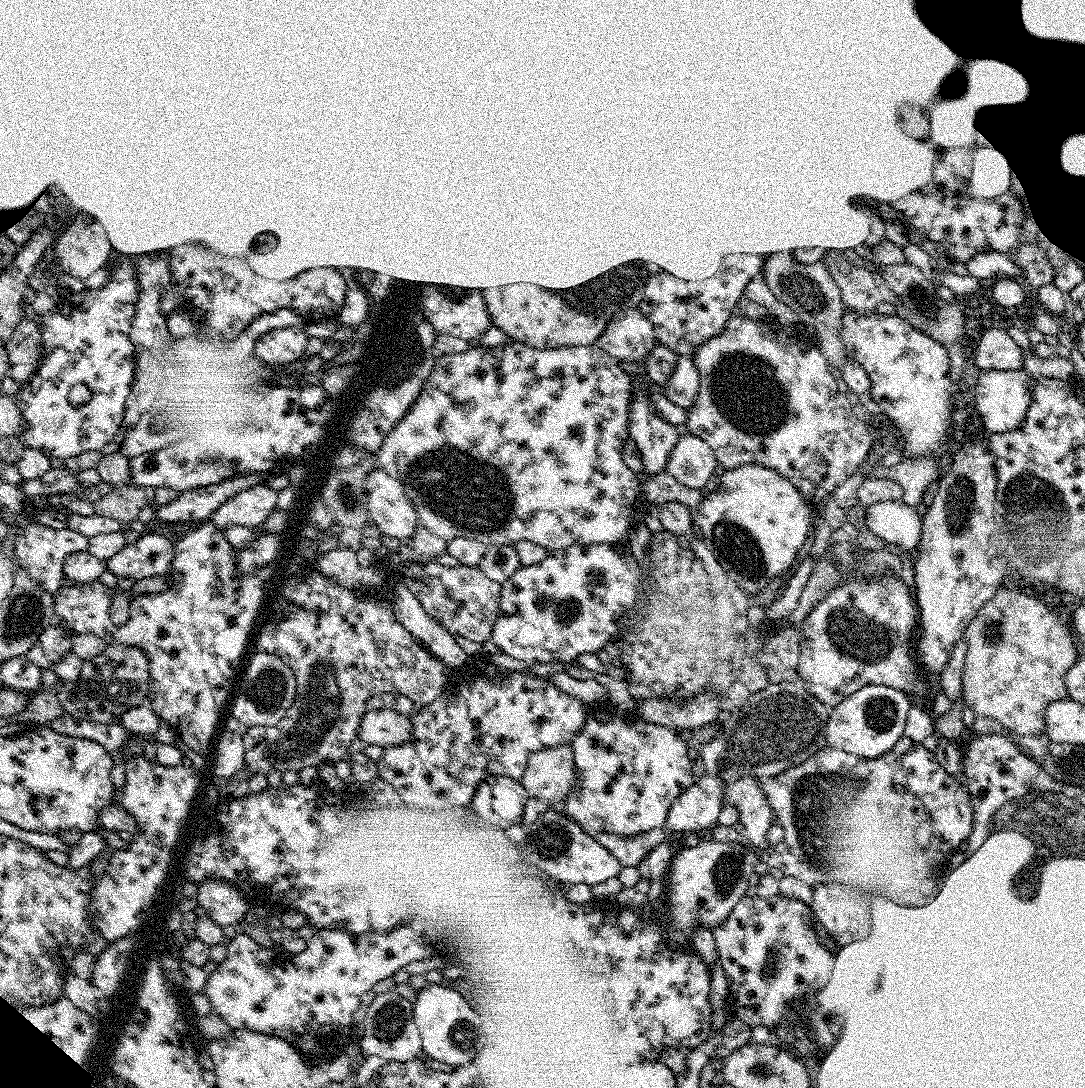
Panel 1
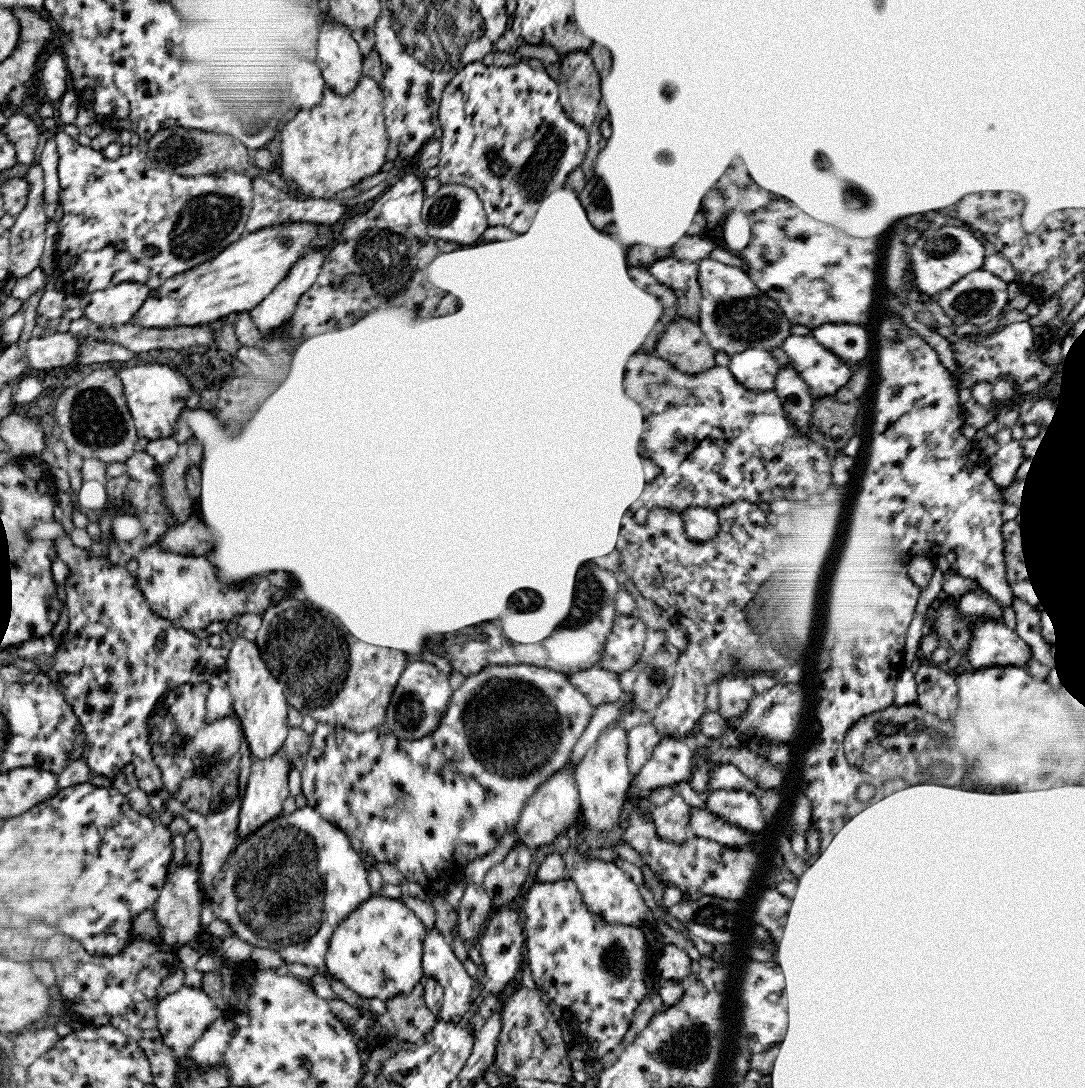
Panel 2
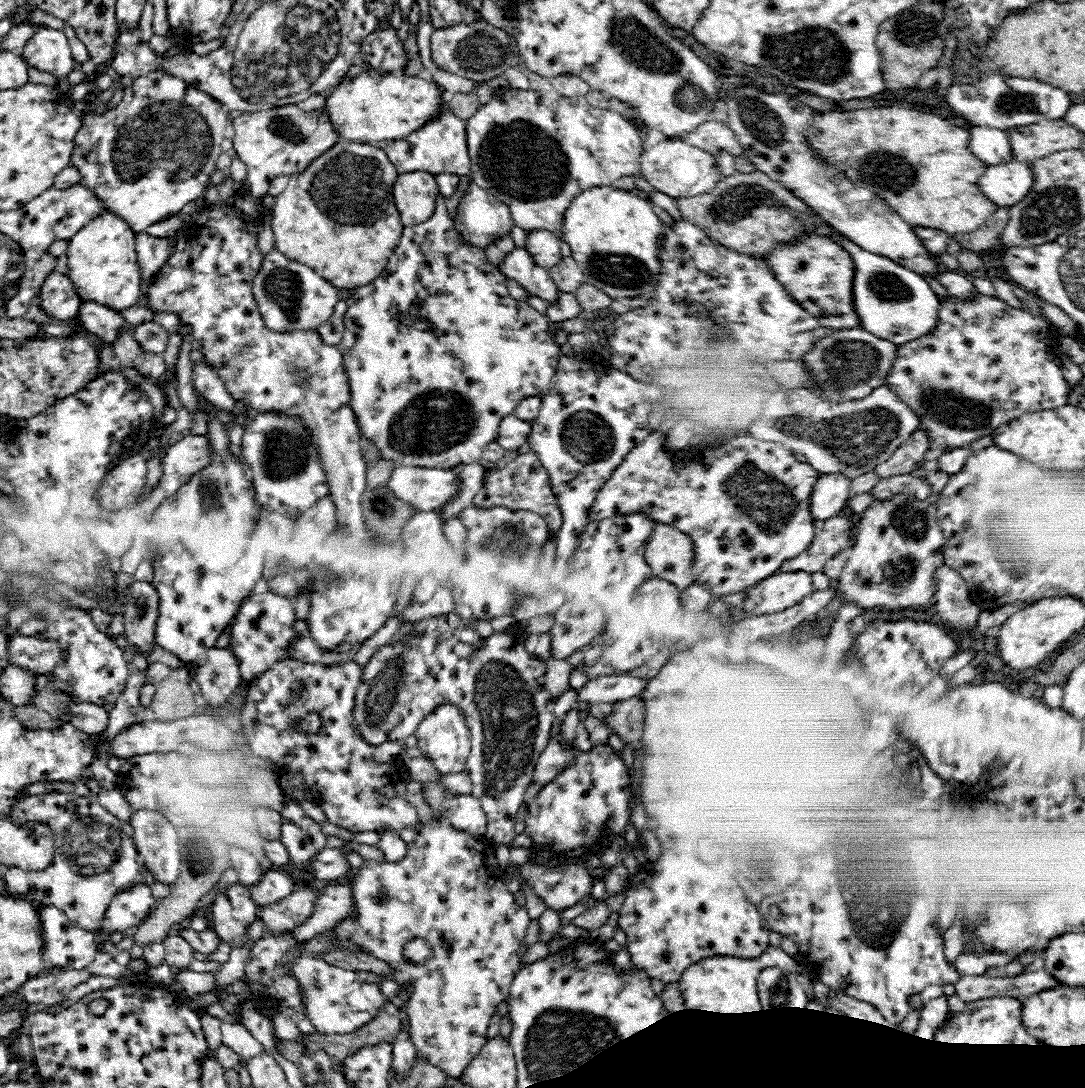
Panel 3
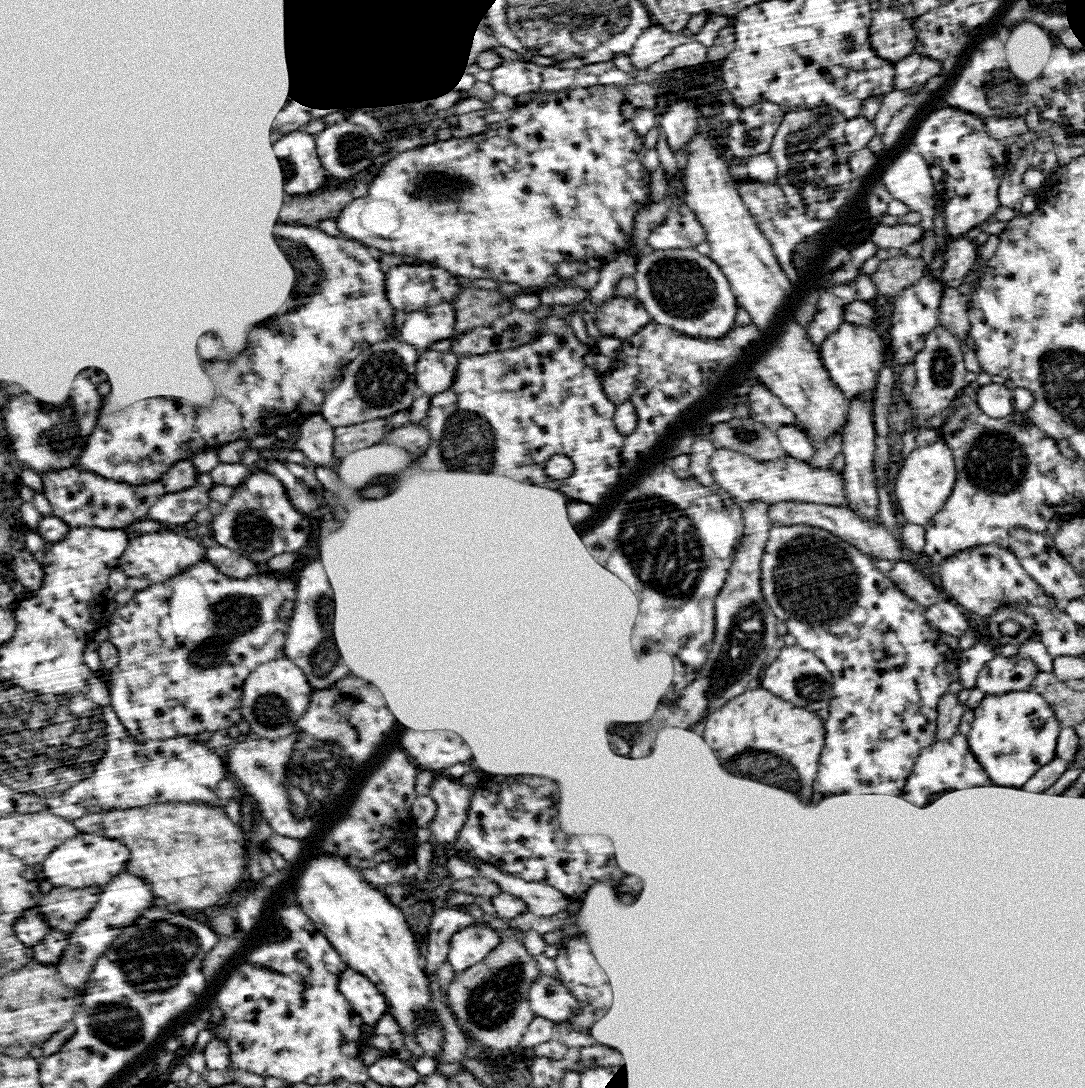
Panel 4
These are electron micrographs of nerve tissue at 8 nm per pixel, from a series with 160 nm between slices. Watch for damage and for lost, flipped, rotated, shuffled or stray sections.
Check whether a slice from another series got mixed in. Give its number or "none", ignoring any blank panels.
none

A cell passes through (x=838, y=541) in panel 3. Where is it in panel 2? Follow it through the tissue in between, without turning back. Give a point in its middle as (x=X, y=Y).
(x=671, y=272)

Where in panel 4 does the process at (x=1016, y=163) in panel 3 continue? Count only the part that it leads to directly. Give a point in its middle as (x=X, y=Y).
(x=87, y=862)

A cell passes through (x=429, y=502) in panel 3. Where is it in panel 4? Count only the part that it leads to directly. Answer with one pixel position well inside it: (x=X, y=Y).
(x=745, y=479)

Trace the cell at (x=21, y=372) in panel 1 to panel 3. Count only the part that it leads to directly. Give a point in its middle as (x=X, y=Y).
(x=39, y=655)

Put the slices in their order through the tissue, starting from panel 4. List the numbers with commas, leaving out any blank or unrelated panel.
4, 2, 1, 3

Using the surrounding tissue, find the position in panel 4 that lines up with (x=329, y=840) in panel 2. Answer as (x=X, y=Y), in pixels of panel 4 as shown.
(x=924, y=777)

